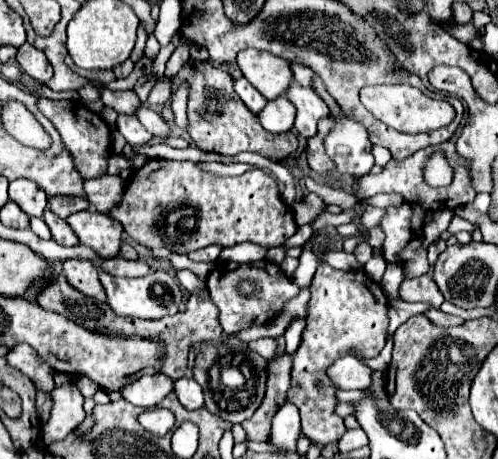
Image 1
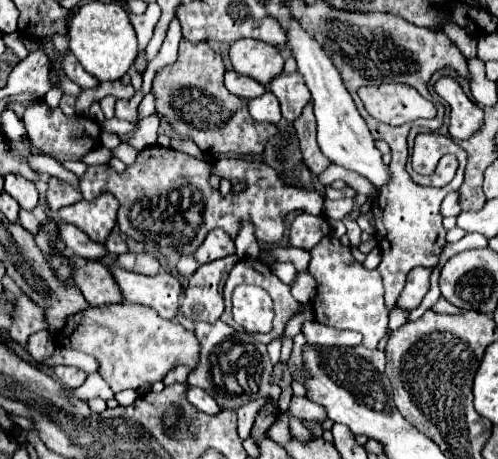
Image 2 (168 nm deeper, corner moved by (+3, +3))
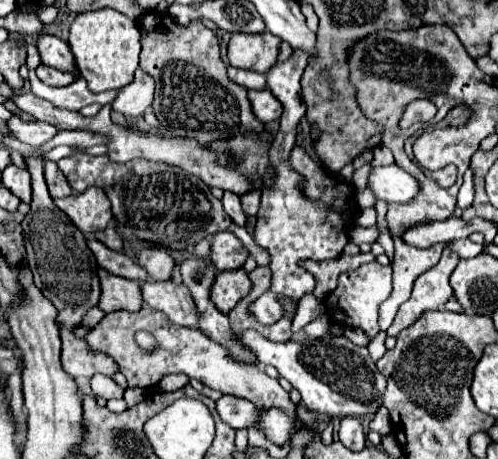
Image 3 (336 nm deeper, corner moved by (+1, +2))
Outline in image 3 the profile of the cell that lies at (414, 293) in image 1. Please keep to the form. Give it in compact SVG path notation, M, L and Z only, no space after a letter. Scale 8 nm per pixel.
M446 247L440 261L414 281L412 297L404 305L400 305L394 323L386 331L390 337L398 335L402 329L412 325L424 311L444 307L444 303L452 297L452 287L448 283L448 277L454 271L458 259L460 257Z

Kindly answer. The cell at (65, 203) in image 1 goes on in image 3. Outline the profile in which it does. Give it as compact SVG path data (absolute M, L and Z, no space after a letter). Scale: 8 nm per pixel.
M46 161L44 163L44 171L46 171L46 183L48 183L48 191L50 191L52 199L60 199L60 197L72 195L72 187L68 185L66 177L60 173L56 163Z

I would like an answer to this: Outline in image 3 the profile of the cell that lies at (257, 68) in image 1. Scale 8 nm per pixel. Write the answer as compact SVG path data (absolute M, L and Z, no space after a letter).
M264 31L260 35L234 33L228 45L228 61L232 67L268 73L278 61L280 39Z

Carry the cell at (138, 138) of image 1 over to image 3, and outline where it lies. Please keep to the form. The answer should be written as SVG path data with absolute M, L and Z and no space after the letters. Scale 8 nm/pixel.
M136 71L134 81L118 91L112 101L112 109L126 117L140 117L150 105L154 97L154 81L144 71Z

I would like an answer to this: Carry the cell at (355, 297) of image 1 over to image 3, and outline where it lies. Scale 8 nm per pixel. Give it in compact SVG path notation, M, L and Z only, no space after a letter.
M376 261L364 263L354 271L340 273L338 287L324 299L328 305L328 315L332 323L342 327L356 327L362 329L370 339L374 339L380 331L378 327L378 307L390 297L392 293L392 267L380 265Z

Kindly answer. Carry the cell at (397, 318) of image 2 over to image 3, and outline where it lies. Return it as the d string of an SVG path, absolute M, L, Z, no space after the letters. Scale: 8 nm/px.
M380 331L380 333L370 341L370 345L368 345L370 357L372 357L375 363L384 355L384 351L386 351L386 345L384 345L386 337L388 337L386 331Z

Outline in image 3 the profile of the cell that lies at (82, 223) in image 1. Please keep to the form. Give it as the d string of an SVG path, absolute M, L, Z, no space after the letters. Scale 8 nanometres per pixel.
M90 187L84 193L74 193L70 197L56 199L54 203L86 235L106 229L108 221L112 219L110 201L108 201L104 189L100 189L100 187Z

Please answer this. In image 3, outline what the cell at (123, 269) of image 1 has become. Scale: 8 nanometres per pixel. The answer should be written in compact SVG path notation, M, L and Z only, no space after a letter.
M142 249L136 263L140 267L144 267L148 273L164 273L164 275L148 275L150 279L156 281L166 281L170 279L172 267L174 267L174 259L166 253L166 249Z

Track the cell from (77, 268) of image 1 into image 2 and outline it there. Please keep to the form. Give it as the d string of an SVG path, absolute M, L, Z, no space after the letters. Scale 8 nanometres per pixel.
M90 260L86 266L76 268L74 280L90 306L122 302L122 290L118 288L108 266L98 260Z

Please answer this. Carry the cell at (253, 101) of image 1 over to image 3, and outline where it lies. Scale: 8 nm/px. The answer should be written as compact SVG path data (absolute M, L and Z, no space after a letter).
M228 67L228 77L246 87L246 89L256 89L256 91L262 91L266 89L266 75L260 75L260 73L254 73L254 71L244 71L244 69L236 69L236 67Z

